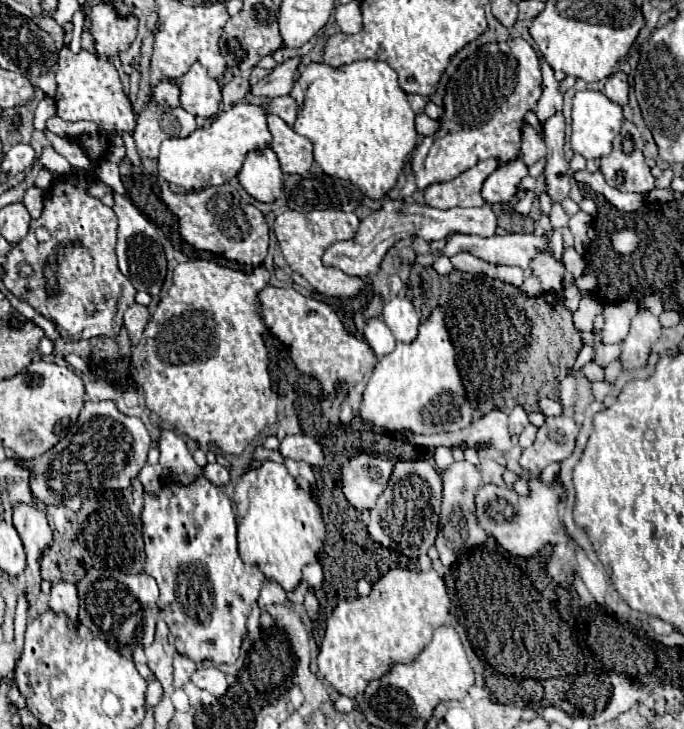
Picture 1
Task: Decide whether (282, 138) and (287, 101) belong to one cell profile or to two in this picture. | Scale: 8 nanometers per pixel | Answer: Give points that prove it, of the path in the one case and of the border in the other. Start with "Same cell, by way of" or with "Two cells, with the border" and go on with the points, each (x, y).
Two cells, with the border (267, 112), (271, 114), (276, 114), (277, 116), (279, 116), (279, 118), (281, 118), (281, 120), (284, 120), (290, 127), (292, 127)

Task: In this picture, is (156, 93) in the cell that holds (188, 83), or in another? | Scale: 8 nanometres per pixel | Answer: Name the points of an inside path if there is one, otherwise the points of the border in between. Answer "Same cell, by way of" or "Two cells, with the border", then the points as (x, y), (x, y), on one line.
Two cells, with the border (171, 81), (180, 90), (180, 107)

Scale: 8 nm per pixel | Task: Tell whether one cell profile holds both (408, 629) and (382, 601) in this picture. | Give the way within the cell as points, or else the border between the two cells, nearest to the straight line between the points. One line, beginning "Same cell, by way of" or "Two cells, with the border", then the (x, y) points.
Same cell, by way of (390, 620)

